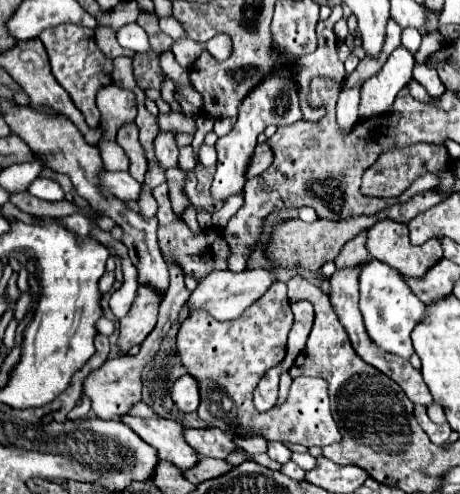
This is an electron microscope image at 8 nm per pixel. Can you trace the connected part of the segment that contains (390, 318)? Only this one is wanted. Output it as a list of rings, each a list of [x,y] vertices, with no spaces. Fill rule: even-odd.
[[[372,258],[362,266],[358,282],[360,282],[360,312],[364,316],[366,330],[374,340],[374,344],[396,356],[410,358],[414,354],[410,332],[418,322],[422,322],[422,318],[426,318],[426,304],[422,304],[418,296],[412,294],[412,290],[406,286],[406,282],[394,268]]]

